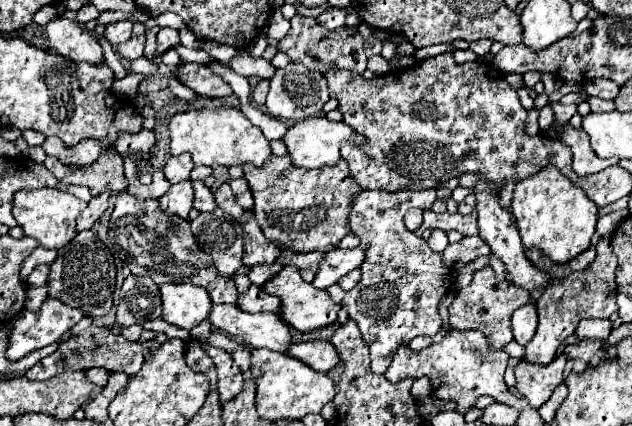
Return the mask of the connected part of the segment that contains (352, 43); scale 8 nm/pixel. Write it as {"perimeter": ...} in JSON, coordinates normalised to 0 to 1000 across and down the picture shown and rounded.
{"perimeter":[[[465,38],[462,47],[462,66],[459,75],[440,99],[440,117],[456,127],[462,146],[468,150],[481,150],[491,164],[503,164],[503,169],[519,169],[522,160],[541,160],[541,164],[554,164],[554,169],[566,169],[573,174],[579,164],[579,127],[576,127],[576,94],[573,85],[544,61],[535,70],[519,70],[513,61],[506,61],[497,42],[481,42],[481,38]]]}

